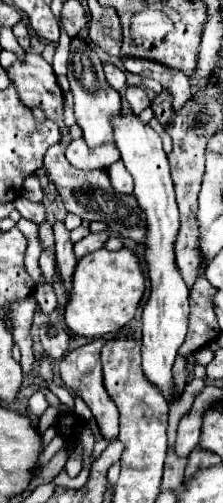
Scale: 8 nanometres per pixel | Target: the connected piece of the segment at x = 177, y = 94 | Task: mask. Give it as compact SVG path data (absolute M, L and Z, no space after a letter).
M124 58L122 62L128 72L158 80L162 88L172 94L174 110L182 110L186 102L192 100L194 94L190 90L190 82L184 74L178 74L178 70L170 70L168 66L158 66L158 62L138 62L138 58Z

